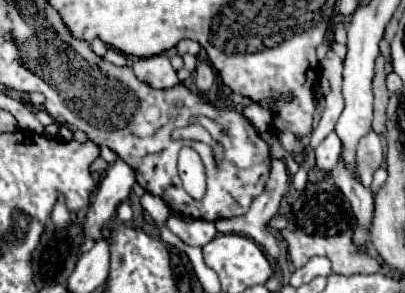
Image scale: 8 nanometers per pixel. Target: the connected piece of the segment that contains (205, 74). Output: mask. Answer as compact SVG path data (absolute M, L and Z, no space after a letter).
M199 60L199 62L197 62L197 70L195 70L197 92L199 92L199 94L207 94L209 88L213 86L213 80L215 80L215 76L213 76L213 70L211 70L209 62L207 62L207 60Z

